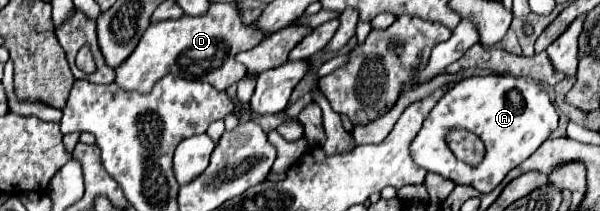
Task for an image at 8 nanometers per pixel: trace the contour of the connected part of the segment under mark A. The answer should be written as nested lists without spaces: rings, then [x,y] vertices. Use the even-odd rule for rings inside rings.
[[[511,75],[463,77],[437,101],[437,105],[427,115],[425,123],[421,125],[421,131],[417,133],[417,137],[411,143],[411,157],[417,165],[421,165],[427,171],[439,173],[439,175],[443,175],[455,183],[461,183],[461,185],[473,185],[481,193],[489,193],[491,189],[497,187],[497,183],[501,183],[501,179],[513,167],[523,163],[551,135],[551,131],[557,127],[557,117],[559,117],[557,109],[553,107],[545,89],[541,85],[535,85],[527,79],[523,79],[523,77],[511,77]],[[453,129],[465,129],[465,131],[477,133],[481,137],[481,141],[485,143],[485,149],[487,149],[483,163],[479,163],[477,167],[471,167],[453,155],[453,151],[447,145],[447,133]]]

